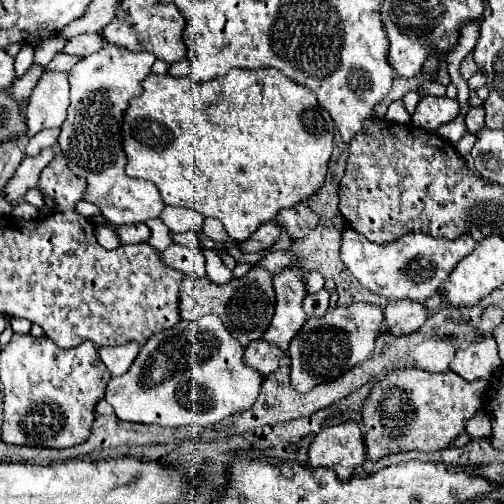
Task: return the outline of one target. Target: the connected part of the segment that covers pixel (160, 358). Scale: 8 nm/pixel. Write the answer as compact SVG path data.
M205 315L199 321L181 319L177 325L165 329L163 333L151 337L141 345L139 355L127 373L111 377L105 391L105 401L113 407L115 415L121 421L131 423L153 423L161 427L179 427L179 425L211 425L219 423L223 417L237 411L249 409L263 383L261 375L255 375L251 367L243 367L243 347L231 339L223 323L215 315Z

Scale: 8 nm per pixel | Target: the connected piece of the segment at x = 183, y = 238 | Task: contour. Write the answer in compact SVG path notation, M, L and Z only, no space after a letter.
M188 231L187 233L170 233L170 237L172 242L187 245L189 246L191 243L197 243L197 247L199 247L199 235L195 231Z

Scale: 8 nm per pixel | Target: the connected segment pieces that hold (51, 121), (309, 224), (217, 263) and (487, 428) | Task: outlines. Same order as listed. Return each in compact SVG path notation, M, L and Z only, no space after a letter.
M43 73L25 107L27 137L33 137L35 133L39 133L43 129L59 129L63 123L63 115L67 115L67 103L69 103L67 73Z
M299 203L291 209L279 211L273 221L279 223L279 227L287 231L291 239L303 239L315 227L315 223L319 223L319 217L309 209L307 203Z
M205 249L205 259L207 259L207 265L205 265L207 277L213 283L221 285L221 283L227 283L227 281L233 279L233 273L223 265L223 261L219 259L219 255L213 249Z
M479 409L471 419L467 419L465 431L469 433L471 439L491 435L491 415L487 415L485 409Z

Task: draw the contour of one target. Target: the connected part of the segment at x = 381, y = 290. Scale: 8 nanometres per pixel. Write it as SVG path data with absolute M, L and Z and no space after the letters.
M345 227L341 233L341 261L347 269L359 279L363 287L371 293L383 295L387 299L411 299L411 301L427 301L447 275L451 275L451 267L467 257L475 249L477 241L471 235L461 235L455 241L443 237L431 237L423 233L411 233L399 239L399 243L377 245L355 233L351 227Z

